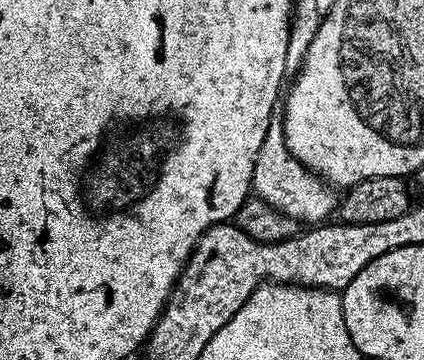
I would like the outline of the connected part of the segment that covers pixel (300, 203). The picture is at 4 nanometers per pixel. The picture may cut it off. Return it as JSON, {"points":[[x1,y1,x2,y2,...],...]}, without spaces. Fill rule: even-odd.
{"points":[[280,109,271,113,266,138,262,141,262,148,255,161,252,186,257,198,297,222,303,223,304,221,303,224,306,225,318,225,325,222,336,207,333,188,290,153,289,147,285,143,284,113]]}

